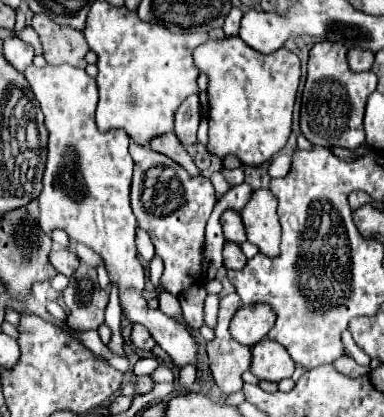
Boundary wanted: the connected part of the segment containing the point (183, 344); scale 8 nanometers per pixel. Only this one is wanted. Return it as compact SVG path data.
M30 65L26 79L44 113L44 123L50 131L48 161L44 171L44 189L38 197L40 227L46 233L64 229L70 239L90 245L106 261L106 271L120 287L122 311L132 323L142 323L154 341L170 355L174 367L198 365L198 345L190 327L178 319L164 315L160 309L148 309L142 297L144 269L136 257L136 217L130 209L132 157L128 153L130 137L122 129L102 133L94 121L94 107L98 103L98 87L84 69L72 65L46 65L38 69Z

